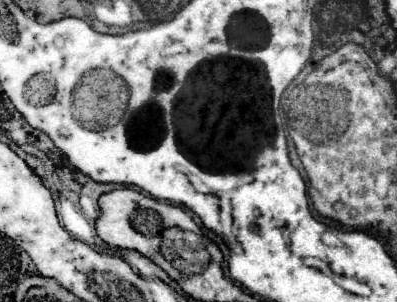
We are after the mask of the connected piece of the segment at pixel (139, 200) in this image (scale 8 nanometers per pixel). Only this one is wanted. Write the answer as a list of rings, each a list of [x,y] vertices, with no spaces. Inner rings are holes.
[[[119,188],[111,190],[107,194],[99,196],[99,210],[101,216],[95,222],[95,230],[99,238],[111,246],[117,248],[131,248],[141,252],[147,258],[153,258],[159,250],[159,232],[169,226],[179,226],[191,232],[201,232],[199,226],[195,226],[193,218],[179,206],[173,206],[169,202],[159,202],[147,194],[141,194],[133,188]]]

